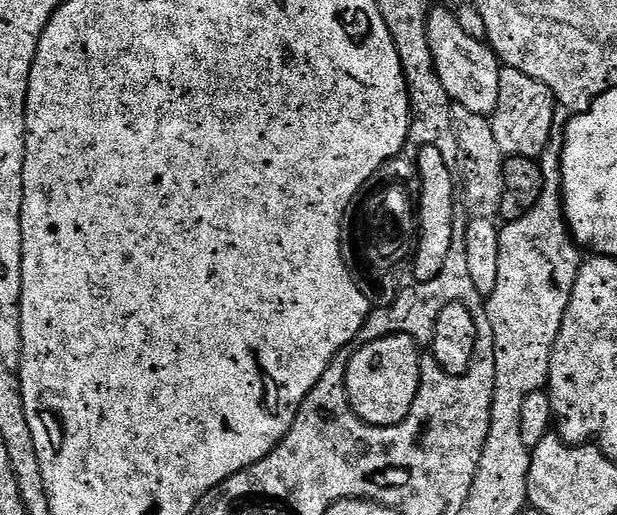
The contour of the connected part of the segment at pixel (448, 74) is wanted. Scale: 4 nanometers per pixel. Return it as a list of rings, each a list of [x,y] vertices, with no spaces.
[[[443,6],[433,8],[428,15],[428,41],[438,78],[442,86],[446,86],[446,94],[453,104],[466,106],[466,110],[479,116],[491,117],[498,106],[498,78],[502,67],[496,53],[485,41],[470,38],[470,34],[458,26],[458,18]]]

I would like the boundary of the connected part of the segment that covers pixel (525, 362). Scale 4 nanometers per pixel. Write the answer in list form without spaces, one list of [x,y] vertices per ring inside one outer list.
[[[557,107],[554,114],[554,126],[550,126],[550,142],[546,142],[546,150],[542,150],[542,154],[538,157],[538,163],[544,175],[545,189],[532,208],[509,219],[512,221],[501,230],[500,245],[495,249],[498,254],[498,282],[494,287],[494,292],[486,297],[486,307],[490,318],[490,330],[494,330],[496,381],[494,382],[492,411],[496,414],[520,413],[526,398],[547,385],[554,342],[558,338],[558,330],[562,326],[566,306],[570,306],[570,294],[574,290],[574,282],[580,273],[582,252],[568,230],[568,219],[564,217],[562,195],[564,183],[562,154],[569,119],[568,109]]]

